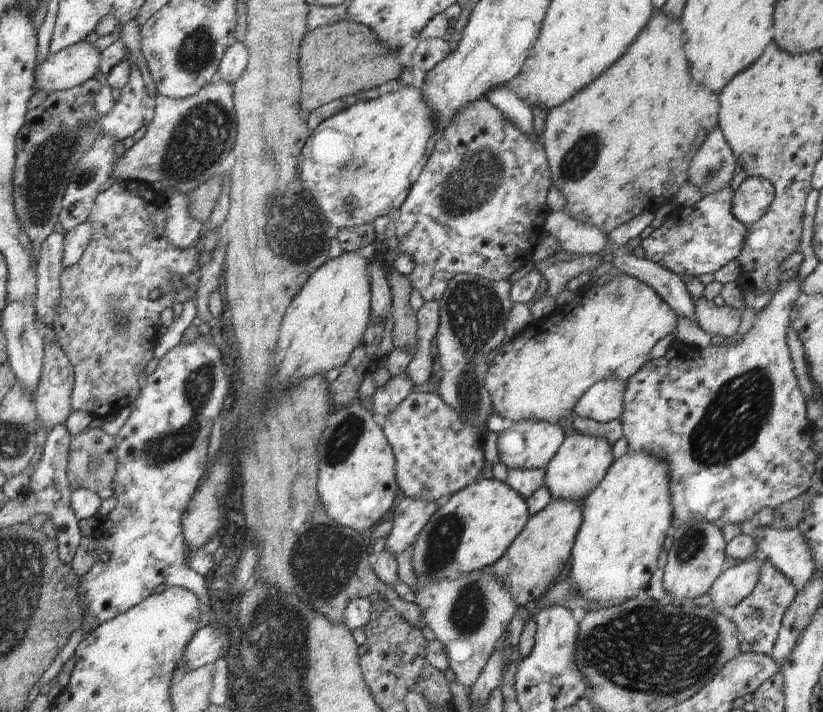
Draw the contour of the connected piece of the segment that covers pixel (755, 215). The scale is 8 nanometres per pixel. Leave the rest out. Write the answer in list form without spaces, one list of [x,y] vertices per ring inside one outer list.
[[[747,177],[735,191],[732,214],[748,227],[766,214],[774,196],[775,189],[766,178]]]

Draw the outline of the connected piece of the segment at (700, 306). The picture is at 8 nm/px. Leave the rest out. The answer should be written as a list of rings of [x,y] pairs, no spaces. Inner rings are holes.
[[[692,298],[694,300],[694,318],[696,323],[704,332],[713,336],[722,336],[727,339],[732,337],[732,328],[740,326],[741,319],[738,314],[741,310],[736,310],[732,306],[724,305],[717,307],[712,301],[701,298]]]

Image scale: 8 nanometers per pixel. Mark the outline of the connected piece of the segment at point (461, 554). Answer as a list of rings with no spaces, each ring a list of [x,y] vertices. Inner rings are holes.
[[[494,478],[474,482],[466,488],[458,490],[449,498],[448,502],[439,505],[438,510],[434,512],[432,518],[414,542],[412,566],[414,566],[414,572],[418,578],[418,584],[442,582],[444,578],[454,580],[454,577],[460,574],[490,567],[506,554],[506,550],[518,538],[518,534],[522,532],[530,518],[527,500],[524,500],[508,484]]]

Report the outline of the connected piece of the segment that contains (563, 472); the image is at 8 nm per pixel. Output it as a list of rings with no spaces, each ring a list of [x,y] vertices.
[[[576,433],[574,436],[567,436],[562,442],[560,449],[552,456],[545,469],[545,478],[543,486],[548,488],[552,499],[559,500],[584,500],[608,473],[608,468],[614,461],[613,446],[602,436],[589,436],[588,434]]]

